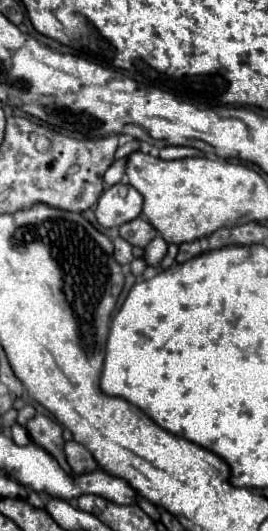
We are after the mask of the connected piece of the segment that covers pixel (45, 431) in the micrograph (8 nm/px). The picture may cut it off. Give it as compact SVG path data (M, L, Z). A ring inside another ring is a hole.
M35 414L27 424L25 424L31 440L45 448L57 462L63 470L71 470L69 464L67 464L67 458L65 458L65 452L63 452L63 446L65 446L65 440L63 440L63 430L61 426L51 420L49 416L45 414Z

